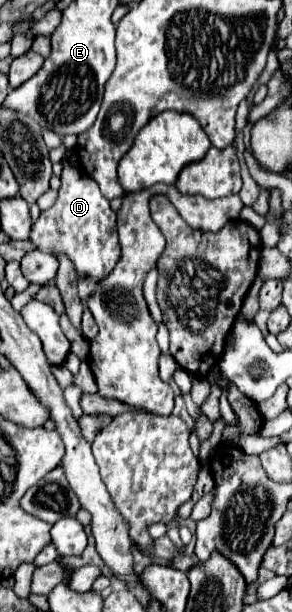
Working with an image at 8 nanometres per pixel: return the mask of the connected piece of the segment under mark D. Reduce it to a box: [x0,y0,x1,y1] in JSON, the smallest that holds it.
[31,161,121,283]

